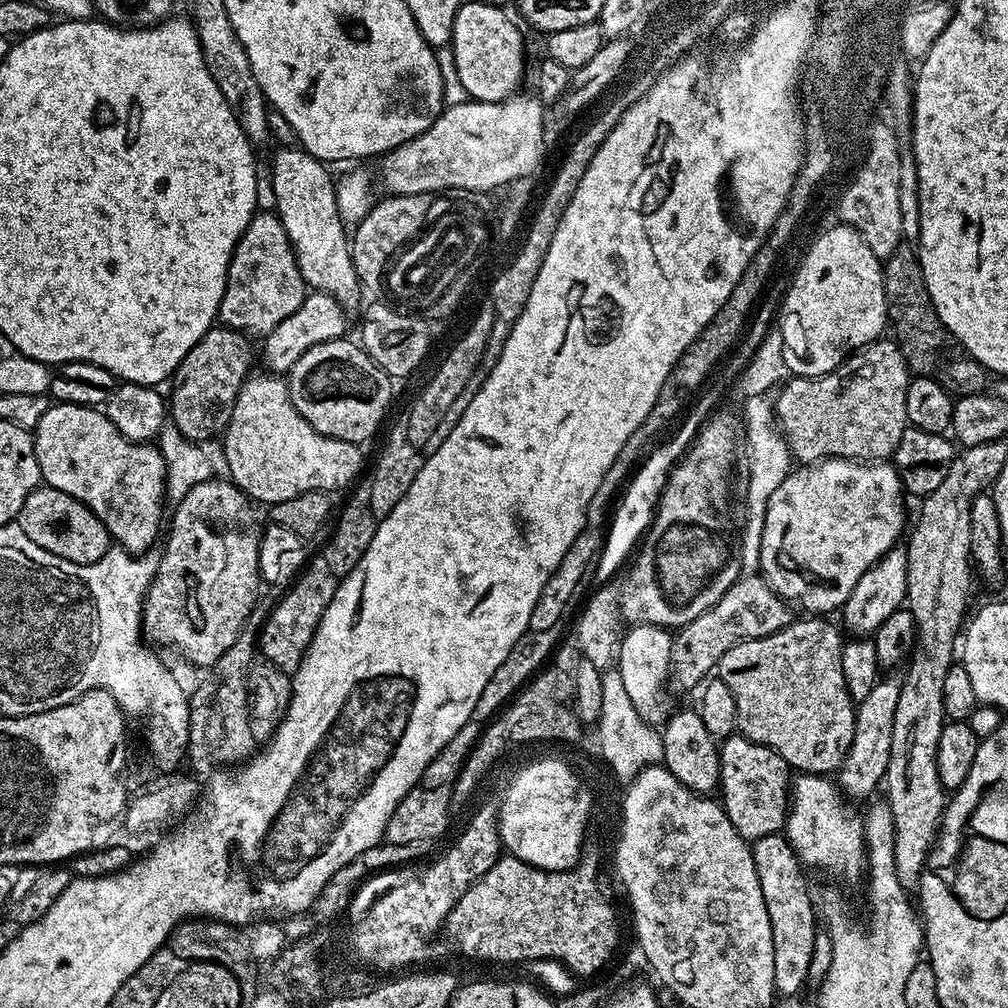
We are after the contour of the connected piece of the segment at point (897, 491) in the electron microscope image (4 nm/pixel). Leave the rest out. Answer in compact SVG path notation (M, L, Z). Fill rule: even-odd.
M829 458L807 466L797 467L795 470L790 471L785 480L781 482L781 485L774 490L774 494L771 494L766 506L759 571L762 573L766 583L783 600L788 601L793 609L805 608L808 611L805 613L808 614L832 614L828 612L834 611L835 608L836 611L843 609L846 598L850 598L850 590L854 590L858 578L862 578L862 574L866 574L866 570L870 570L870 566L874 566L874 562L882 559L891 548L897 547L899 540L896 539L899 538L900 531L904 528L904 499L906 499L906 493L904 484L900 480L900 473L888 462L861 462L858 460Z

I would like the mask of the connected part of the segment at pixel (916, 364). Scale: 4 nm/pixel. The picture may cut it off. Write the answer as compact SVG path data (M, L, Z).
M912 246L897 248L894 254L883 261L882 267L888 318L891 327L896 327L894 339L906 358L909 373L932 379L956 398L983 393L989 387L989 373L938 318L926 290L926 278L922 274L917 249Z

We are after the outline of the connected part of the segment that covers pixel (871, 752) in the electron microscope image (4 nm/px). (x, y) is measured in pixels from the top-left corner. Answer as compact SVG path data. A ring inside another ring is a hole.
M888 674L877 680L874 690L866 694L856 704L856 725L854 726L854 742L850 742L850 750L846 754L844 764L838 769L838 787L849 801L864 800L876 787L885 783L890 762L890 738L894 734L894 710L898 710L898 694L900 693L901 677Z

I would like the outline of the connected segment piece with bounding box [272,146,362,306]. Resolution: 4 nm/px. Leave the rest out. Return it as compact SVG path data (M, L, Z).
M284 146L279 150L281 152L272 160L272 196L276 199L274 212L292 243L302 278L309 289L330 294L338 303L351 306L362 295L362 289L352 261L350 232L338 210L334 176L328 173L329 165L300 146Z

